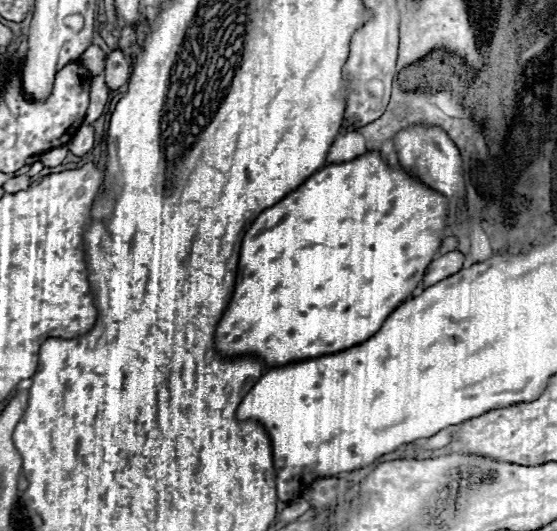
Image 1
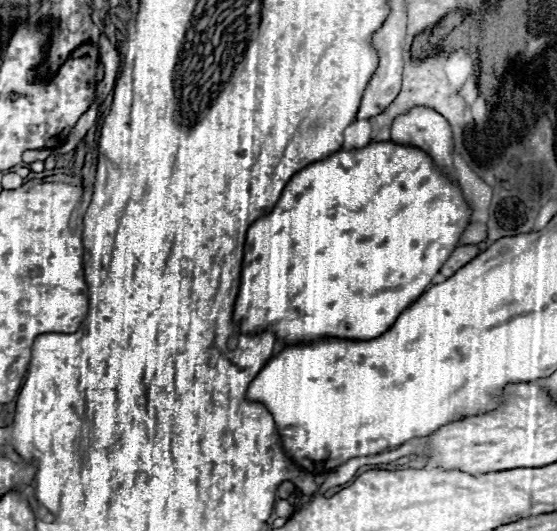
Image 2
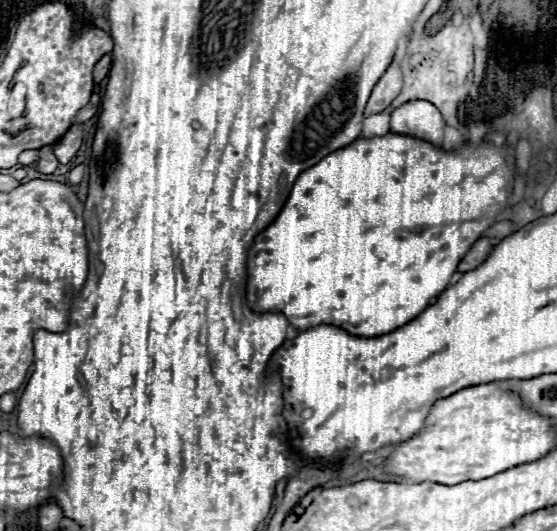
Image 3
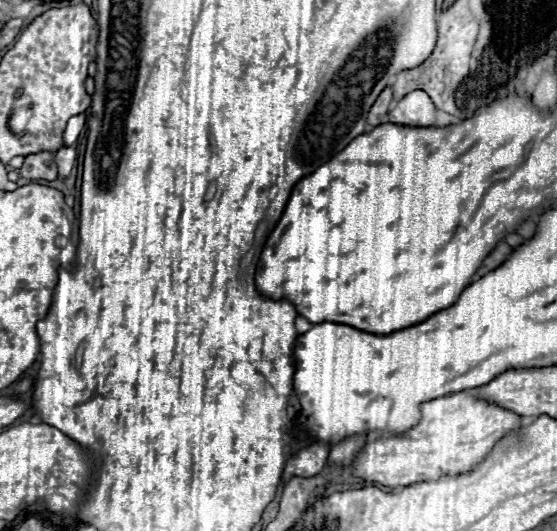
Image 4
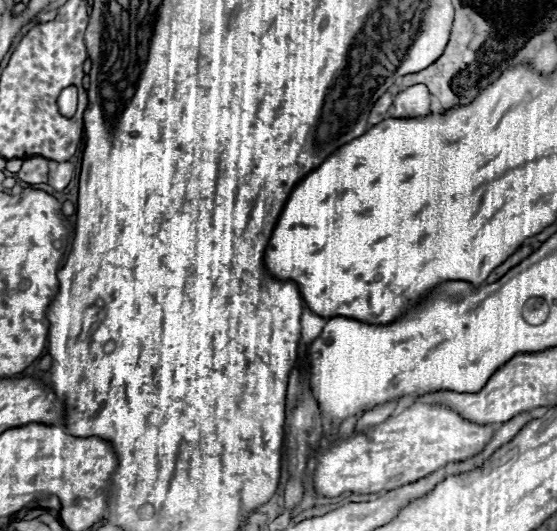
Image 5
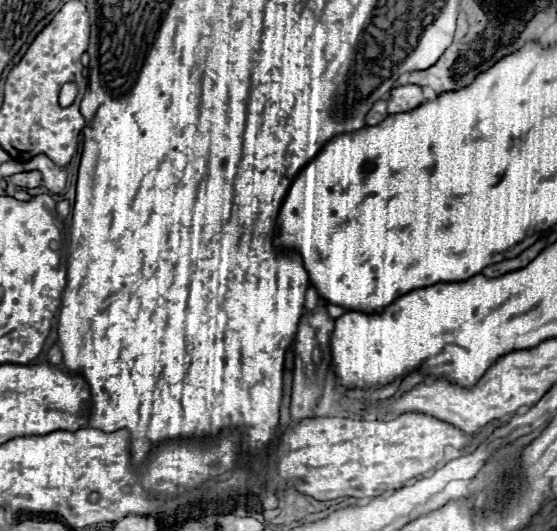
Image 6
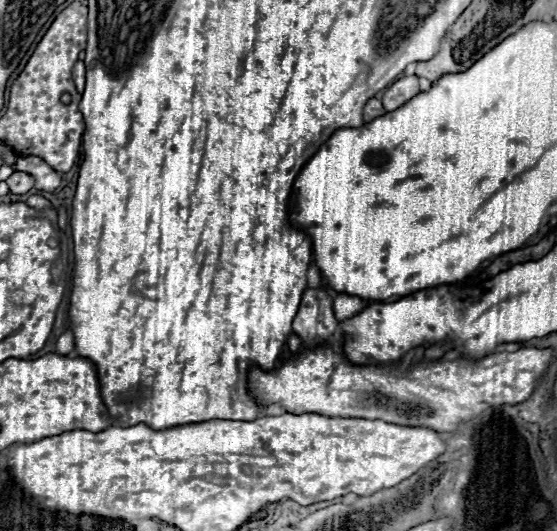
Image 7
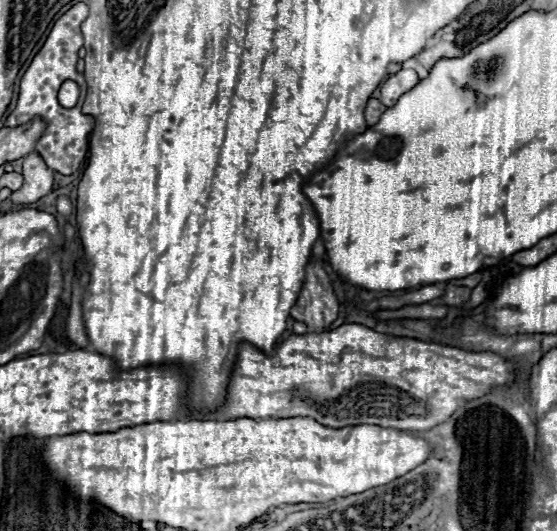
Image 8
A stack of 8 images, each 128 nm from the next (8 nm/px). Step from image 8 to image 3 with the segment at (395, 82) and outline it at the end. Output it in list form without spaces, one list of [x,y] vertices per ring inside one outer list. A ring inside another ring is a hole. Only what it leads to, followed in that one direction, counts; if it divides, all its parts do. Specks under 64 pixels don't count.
[[[408,100],[394,108],[390,130],[398,134],[418,136],[434,144],[442,144],[444,120],[438,108],[428,100]]]

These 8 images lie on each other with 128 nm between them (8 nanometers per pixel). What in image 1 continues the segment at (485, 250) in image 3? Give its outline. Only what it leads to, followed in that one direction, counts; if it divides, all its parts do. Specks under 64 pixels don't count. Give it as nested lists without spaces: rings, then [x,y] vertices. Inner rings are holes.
[[[458,250],[448,252],[448,254],[436,258],[428,266],[428,270],[424,274],[424,280],[422,280],[422,286],[428,288],[428,286],[432,286],[432,284],[436,284],[436,282],[440,282],[440,280],[444,280],[444,278],[460,272],[462,270],[462,264],[464,264],[464,254],[458,252]]]

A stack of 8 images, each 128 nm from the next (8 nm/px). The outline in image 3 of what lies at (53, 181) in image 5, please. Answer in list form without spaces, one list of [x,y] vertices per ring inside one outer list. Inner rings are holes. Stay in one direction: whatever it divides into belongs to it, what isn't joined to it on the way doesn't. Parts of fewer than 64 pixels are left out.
[[[72,126],[72,128],[60,138],[60,142],[58,142],[56,148],[54,148],[54,154],[56,154],[56,158],[60,160],[60,164],[68,164],[68,162],[74,158],[74,154],[78,152],[80,144],[82,144],[82,126]]]

